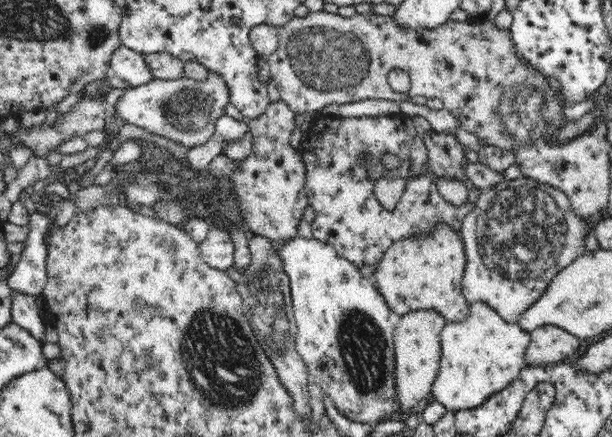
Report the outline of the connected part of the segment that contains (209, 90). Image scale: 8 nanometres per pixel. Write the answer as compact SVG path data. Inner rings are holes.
M210 73L204 82L186 77L169 81L154 79L124 89L123 95L114 105L113 116L116 120L136 124L158 136L176 140L178 144L184 144L190 149L212 138L214 123L222 116L222 110L228 103L228 87L218 74Z

